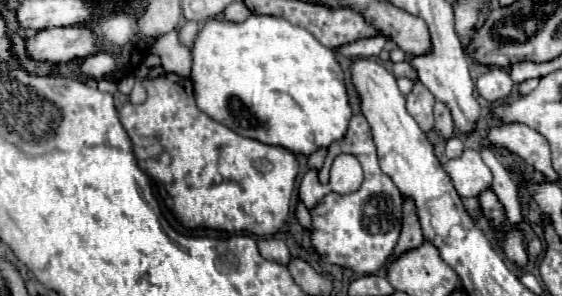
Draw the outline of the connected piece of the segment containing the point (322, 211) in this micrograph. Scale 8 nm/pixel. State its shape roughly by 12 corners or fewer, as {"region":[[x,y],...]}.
{"region":[[354,116],[332,160],[352,154],[358,192],[330,192],[312,214],[324,262],[376,274],[402,226],[402,194],[380,170],[370,126]]}

